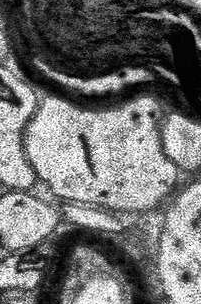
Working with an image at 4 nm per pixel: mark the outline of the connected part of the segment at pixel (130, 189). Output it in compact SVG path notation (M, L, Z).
M57 95L50 99L42 98L23 136L25 162L37 176L40 186L45 186L65 203L100 207L119 214L141 217L144 211L153 211L157 206L160 208L178 190L179 172L177 166L163 153L159 114L153 104L156 102L152 98L144 98L121 103L118 107L105 107L102 111L73 107L71 100L60 99Z

